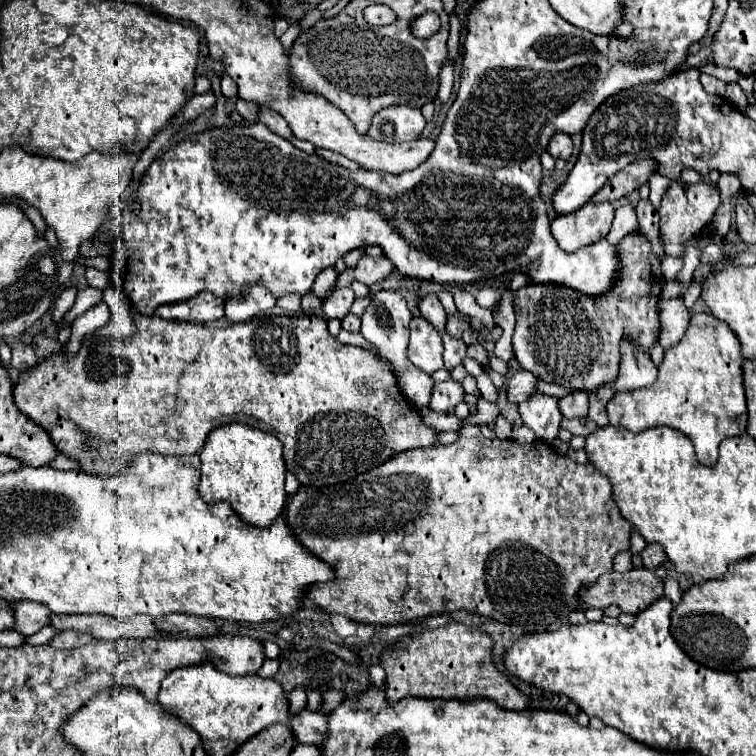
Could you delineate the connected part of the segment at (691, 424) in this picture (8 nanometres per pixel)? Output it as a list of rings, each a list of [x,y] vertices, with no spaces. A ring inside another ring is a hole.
[[[693,314],[689,328],[681,342],[665,352],[663,364],[659,368],[659,376],[651,388],[619,392],[607,402],[607,416],[609,424],[623,426],[627,430],[639,432],[653,426],[669,426],[683,432],[695,446],[697,460],[705,466],[713,466],[717,462],[717,450],[723,438],[739,436],[747,430],[747,404],[745,404],[745,390],[743,390],[743,356],[741,344],[733,330],[717,322],[709,314]]]

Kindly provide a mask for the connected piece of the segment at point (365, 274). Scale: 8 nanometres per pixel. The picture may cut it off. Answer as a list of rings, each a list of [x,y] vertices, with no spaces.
[[[363,256],[357,264],[355,270],[345,270],[339,274],[339,282],[337,286],[339,288],[345,288],[345,286],[351,286],[353,280],[365,284],[365,286],[371,286],[375,282],[381,282],[385,280],[389,274],[393,272],[393,264],[387,260],[387,258],[371,258],[371,256]]]

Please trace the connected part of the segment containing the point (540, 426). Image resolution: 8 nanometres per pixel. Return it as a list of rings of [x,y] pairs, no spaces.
[[[535,392],[529,396],[529,400],[519,404],[519,416],[523,424],[527,424],[535,432],[537,440],[551,444],[557,438],[561,422],[557,398]]]

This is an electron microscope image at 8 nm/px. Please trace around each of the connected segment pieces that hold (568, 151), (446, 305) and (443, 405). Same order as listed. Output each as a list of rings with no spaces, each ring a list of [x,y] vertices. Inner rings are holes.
[[[553,134],[551,142],[549,142],[549,154],[553,158],[563,158],[567,160],[571,154],[573,154],[573,142],[571,142],[571,136],[569,134]]]
[[[442,289],[438,292],[437,296],[448,316],[457,313],[457,309],[454,304],[453,295],[451,292],[449,292],[448,290]]]
[[[453,378],[445,380],[445,382],[439,382],[435,384],[433,388],[433,398],[431,398],[431,404],[429,408],[431,410],[437,410],[437,412],[449,412],[453,410],[459,402],[463,402],[463,396],[465,396],[465,390],[459,382],[455,382]]]

